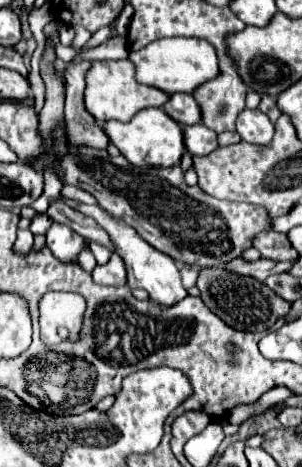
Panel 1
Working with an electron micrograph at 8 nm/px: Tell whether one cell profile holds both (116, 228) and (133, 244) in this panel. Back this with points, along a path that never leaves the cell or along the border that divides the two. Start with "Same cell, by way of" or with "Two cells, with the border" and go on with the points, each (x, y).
Same cell, by way of (125, 235)

